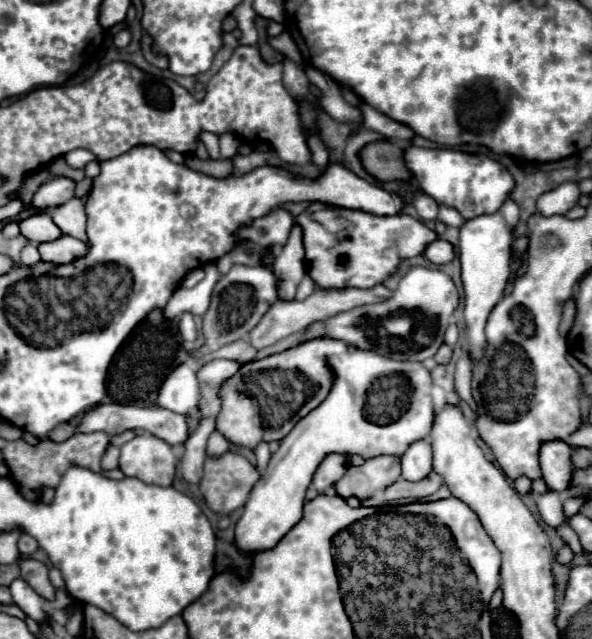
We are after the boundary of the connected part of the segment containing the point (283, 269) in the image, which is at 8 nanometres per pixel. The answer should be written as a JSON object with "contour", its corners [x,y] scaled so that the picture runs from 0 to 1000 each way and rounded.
{"contour":[[[495,352],[485,383],[475,390],[471,402],[461,412],[461,427],[471,433],[471,468],[492,471],[498,465],[498,452],[515,430],[512,408],[512,383],[508,383],[508,355]]]}

